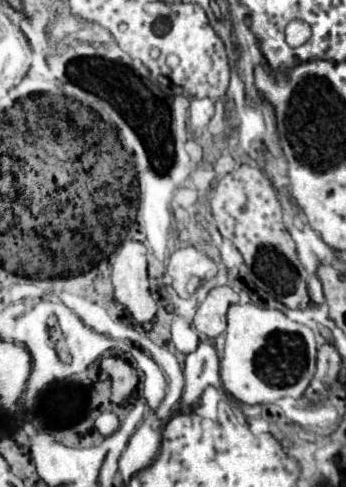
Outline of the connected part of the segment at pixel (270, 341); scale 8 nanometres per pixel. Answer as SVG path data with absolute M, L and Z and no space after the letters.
M253 303L229 307L221 383L237 401L257 405L273 403L281 397L299 399L315 373L315 359L317 341L309 327L291 321L281 311L261 309Z

